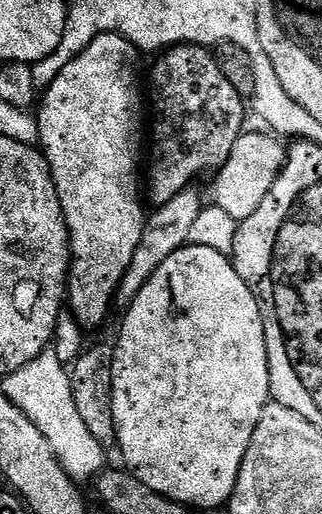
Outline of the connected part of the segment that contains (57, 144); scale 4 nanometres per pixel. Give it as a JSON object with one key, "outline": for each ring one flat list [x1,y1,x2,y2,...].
{"outline":[[104,32,92,40,88,47,84,48,74,59,71,60,59,72,55,78,55,82,49,84,44,89,43,102,40,110,37,110,37,130,38,141,45,160,48,162,49,169,52,172,52,178,55,182,56,192,59,194,60,204,63,206,65,224,69,230,69,246,70,246,70,265,69,278,67,281,67,308,72,312,73,317,77,319,82,329,97,328,109,316,109,307,115,304,117,300,117,288,123,278,123,274,131,264,131,258,134,257,135,250,138,249,139,242,145,233,145,222,147,212,143,210,141,196,143,200,143,192,139,190,139,162,143,160,143,106,145,100,143,92,139,90,139,82,137,80,137,72,135,64,139,57,139,50,125,36,121,36,116,32]]}

